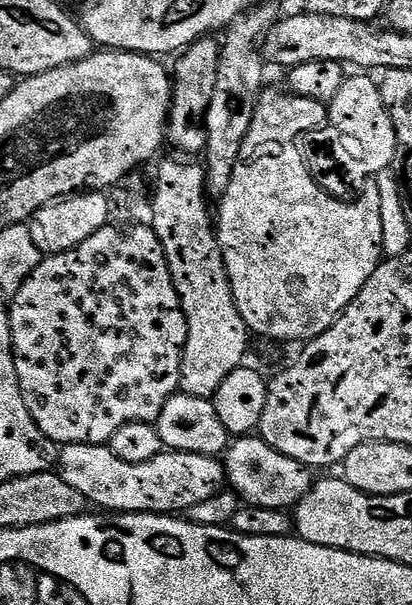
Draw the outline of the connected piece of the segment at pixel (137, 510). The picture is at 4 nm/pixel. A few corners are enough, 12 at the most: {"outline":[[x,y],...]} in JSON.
{"outline":[[62,446],[57,469],[114,514],[181,515],[227,485],[215,455],[144,464]]}

